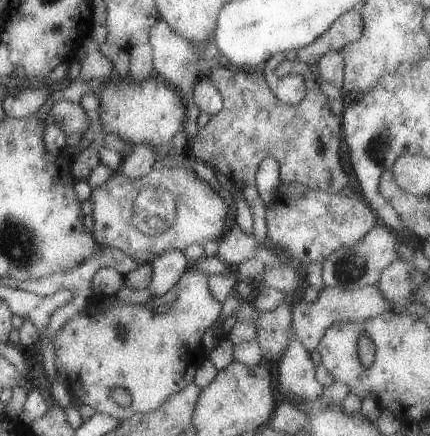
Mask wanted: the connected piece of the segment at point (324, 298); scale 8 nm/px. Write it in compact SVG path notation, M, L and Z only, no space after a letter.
M376 285L350 290L324 287L312 303L300 300L299 303L291 305L290 329L302 346L308 352L312 352L316 349L323 332L334 323L360 322L391 309L394 309L393 305L379 293Z

